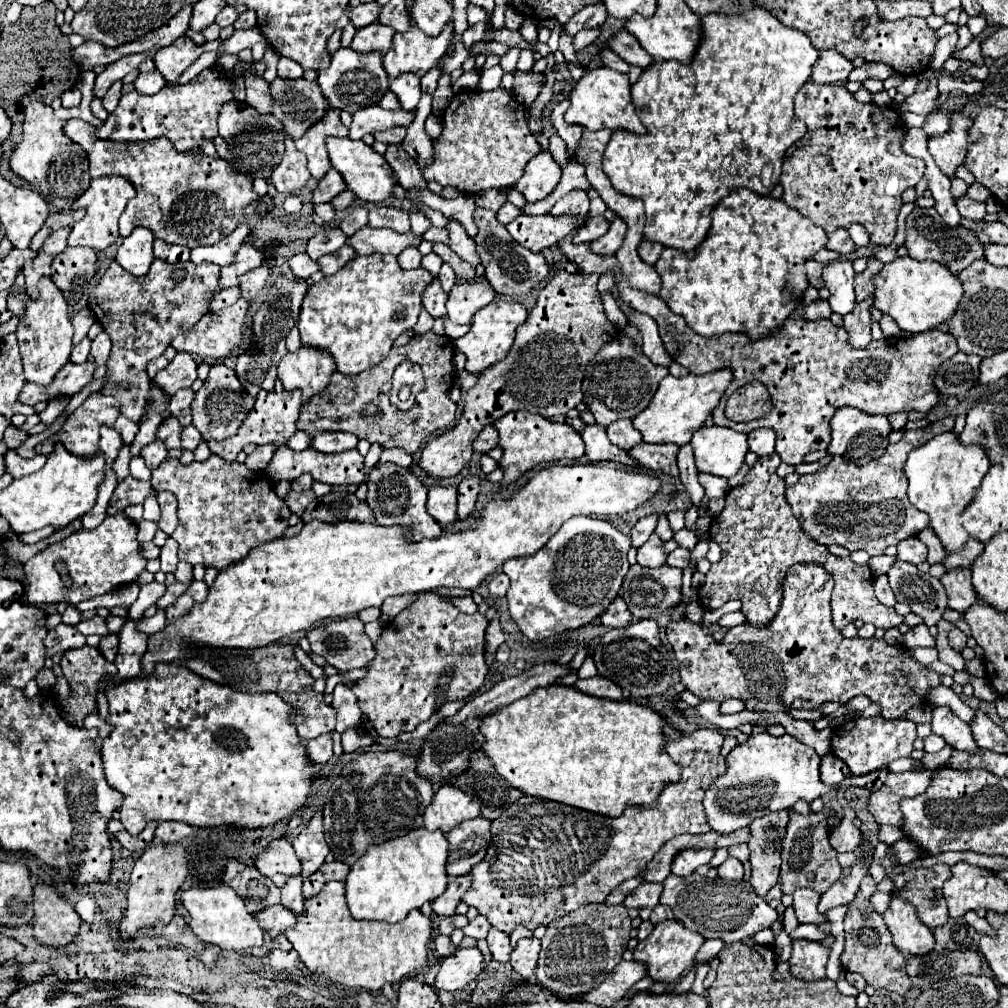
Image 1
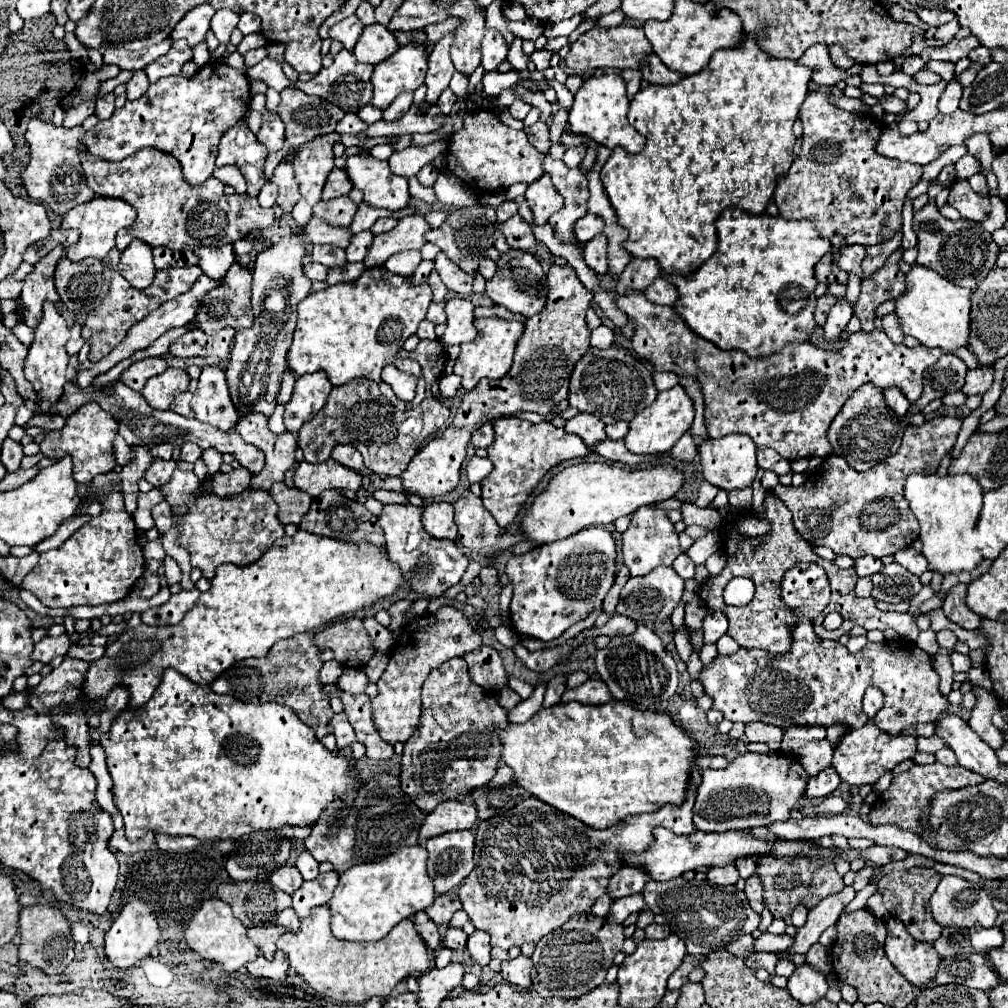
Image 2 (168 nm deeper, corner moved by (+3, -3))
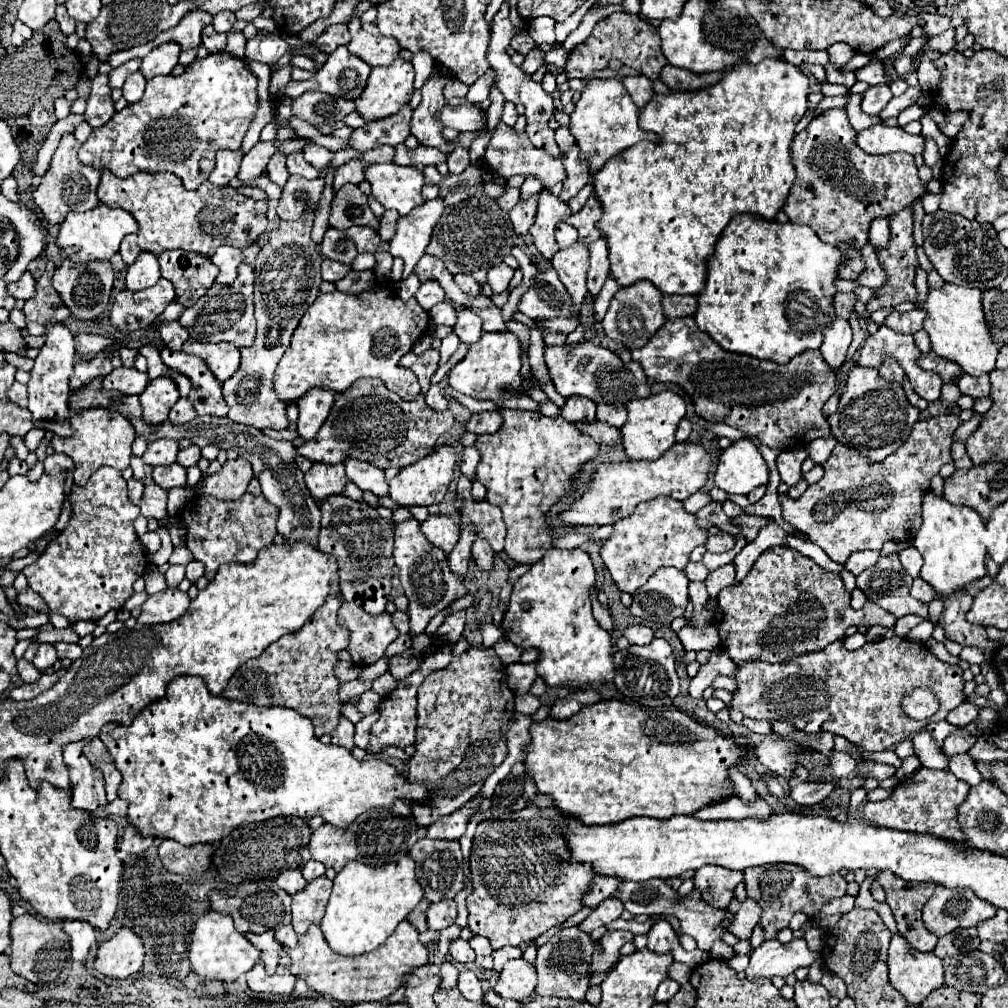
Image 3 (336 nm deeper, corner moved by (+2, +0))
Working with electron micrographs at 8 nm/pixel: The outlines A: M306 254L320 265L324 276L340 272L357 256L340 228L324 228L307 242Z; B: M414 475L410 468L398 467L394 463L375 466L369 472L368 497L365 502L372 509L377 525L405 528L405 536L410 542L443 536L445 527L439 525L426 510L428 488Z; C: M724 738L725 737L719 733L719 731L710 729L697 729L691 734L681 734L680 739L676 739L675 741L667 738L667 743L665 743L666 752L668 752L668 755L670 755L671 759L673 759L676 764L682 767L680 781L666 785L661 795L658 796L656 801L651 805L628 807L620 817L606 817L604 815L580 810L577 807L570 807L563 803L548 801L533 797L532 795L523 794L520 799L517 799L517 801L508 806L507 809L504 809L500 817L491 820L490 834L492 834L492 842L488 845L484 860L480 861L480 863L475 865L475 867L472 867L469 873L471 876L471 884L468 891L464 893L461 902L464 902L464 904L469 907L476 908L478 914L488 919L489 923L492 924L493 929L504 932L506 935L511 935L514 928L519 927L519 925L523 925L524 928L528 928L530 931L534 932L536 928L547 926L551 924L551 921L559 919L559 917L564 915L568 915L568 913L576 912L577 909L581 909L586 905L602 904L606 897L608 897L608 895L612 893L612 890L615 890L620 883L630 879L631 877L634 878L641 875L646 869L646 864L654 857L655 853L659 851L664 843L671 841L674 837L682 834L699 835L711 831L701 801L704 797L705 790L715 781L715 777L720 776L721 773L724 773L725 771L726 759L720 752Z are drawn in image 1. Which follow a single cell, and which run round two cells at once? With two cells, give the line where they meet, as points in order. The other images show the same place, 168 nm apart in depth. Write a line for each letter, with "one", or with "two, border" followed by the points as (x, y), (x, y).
A: two, border (346, 244), (337, 251), (324, 254), (317, 261)
B: one
C: one

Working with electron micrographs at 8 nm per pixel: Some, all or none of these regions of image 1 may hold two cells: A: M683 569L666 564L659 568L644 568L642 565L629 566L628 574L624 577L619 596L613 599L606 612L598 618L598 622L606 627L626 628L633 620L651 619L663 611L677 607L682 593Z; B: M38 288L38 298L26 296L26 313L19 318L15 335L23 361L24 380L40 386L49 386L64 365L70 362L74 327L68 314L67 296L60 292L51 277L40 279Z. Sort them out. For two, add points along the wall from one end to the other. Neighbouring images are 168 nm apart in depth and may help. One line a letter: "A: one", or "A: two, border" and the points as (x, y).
A: two, border (618, 596), (625, 602), (633, 619)
B: one

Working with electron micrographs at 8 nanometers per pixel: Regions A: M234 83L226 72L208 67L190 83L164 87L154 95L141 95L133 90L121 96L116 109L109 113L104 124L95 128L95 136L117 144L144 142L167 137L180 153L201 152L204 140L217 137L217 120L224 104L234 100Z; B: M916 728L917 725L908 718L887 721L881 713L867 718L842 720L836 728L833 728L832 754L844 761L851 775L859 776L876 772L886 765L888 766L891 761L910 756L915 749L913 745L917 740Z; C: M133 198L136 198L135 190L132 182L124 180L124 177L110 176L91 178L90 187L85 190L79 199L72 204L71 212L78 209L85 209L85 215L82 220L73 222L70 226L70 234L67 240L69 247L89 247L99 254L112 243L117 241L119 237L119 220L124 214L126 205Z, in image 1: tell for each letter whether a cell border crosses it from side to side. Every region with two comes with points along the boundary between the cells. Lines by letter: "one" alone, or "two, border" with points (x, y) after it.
A: one
B: one
C: one

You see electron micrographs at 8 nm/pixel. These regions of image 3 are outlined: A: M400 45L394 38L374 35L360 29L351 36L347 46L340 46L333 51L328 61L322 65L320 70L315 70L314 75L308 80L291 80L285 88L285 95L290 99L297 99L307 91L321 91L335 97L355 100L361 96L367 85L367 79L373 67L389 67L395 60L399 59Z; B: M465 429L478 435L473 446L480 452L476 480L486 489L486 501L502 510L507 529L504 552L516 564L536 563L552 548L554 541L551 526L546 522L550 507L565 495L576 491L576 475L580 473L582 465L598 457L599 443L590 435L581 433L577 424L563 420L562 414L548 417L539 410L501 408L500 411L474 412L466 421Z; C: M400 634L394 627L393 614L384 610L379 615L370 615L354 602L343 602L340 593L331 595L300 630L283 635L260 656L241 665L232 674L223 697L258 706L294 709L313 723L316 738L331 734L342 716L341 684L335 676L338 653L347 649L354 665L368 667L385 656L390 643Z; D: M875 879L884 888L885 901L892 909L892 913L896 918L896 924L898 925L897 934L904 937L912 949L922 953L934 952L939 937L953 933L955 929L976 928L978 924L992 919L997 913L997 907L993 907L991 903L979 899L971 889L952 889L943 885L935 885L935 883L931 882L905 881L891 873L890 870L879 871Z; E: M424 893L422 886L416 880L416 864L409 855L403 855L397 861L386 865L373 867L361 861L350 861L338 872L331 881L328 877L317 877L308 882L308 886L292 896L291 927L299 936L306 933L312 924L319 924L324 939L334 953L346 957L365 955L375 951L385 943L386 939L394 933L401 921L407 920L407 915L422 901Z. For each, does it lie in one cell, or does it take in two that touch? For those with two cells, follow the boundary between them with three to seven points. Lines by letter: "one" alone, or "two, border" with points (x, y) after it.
A: two, border (347, 46), (354, 55), (359, 56), (372, 67)
B: two, border (499, 411), (502, 424), (494, 432), (478, 435)
C: two, border (342, 601), (337, 610), (336, 619), (349, 631), (350, 636), (347, 648)
D: two, border (936, 885), (921, 908), (921, 921), (928, 930), (938, 937)
E: two, border (333, 881), (327, 902), (319, 923)

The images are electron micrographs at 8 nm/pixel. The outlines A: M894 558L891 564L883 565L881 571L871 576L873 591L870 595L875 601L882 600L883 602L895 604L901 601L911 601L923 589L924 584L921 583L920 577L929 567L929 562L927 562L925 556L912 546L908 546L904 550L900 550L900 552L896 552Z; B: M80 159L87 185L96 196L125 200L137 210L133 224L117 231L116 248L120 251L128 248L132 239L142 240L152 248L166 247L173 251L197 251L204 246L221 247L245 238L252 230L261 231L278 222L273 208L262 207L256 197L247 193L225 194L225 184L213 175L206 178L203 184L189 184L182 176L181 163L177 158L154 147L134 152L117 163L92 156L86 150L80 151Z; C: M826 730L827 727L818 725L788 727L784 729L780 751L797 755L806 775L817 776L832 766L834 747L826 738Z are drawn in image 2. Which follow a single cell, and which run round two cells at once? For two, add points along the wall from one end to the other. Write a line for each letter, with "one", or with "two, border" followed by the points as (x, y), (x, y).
A: two, border (894, 561), (907, 569), (919, 577)
B: one
C: two, border (825, 737), (807, 741), (796, 754)

